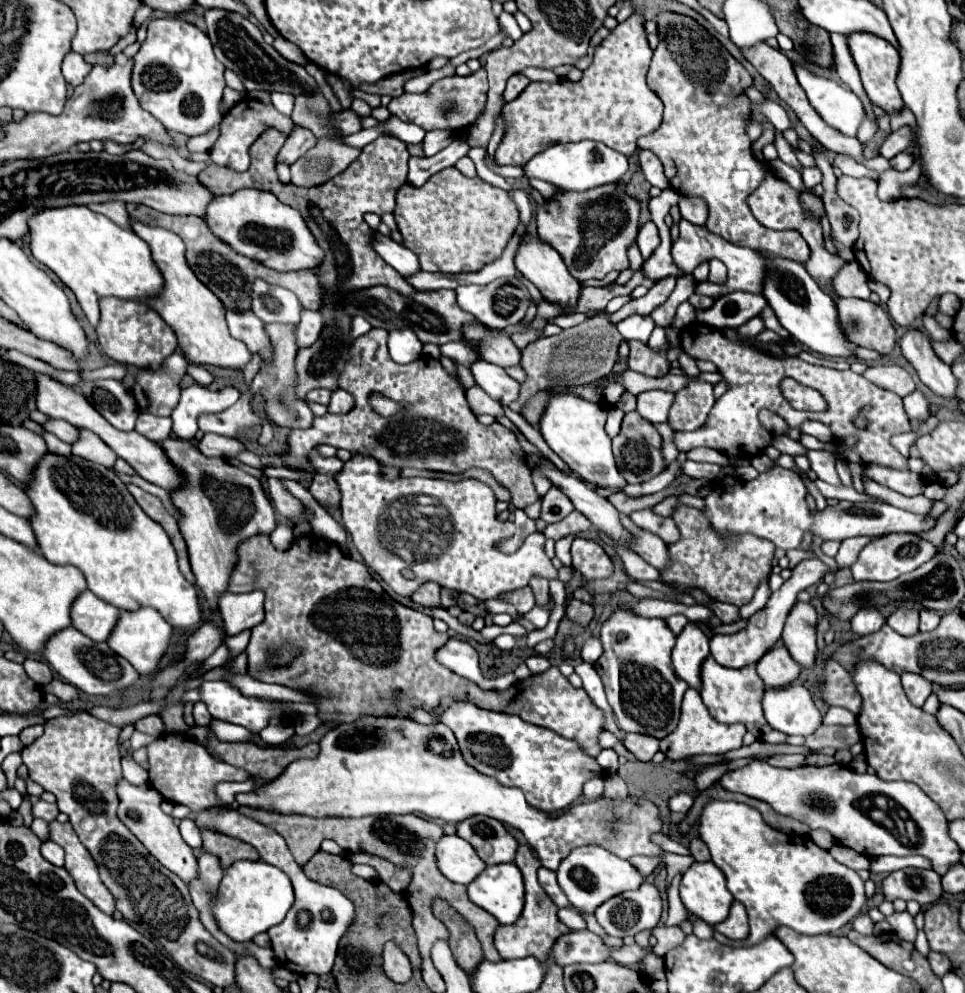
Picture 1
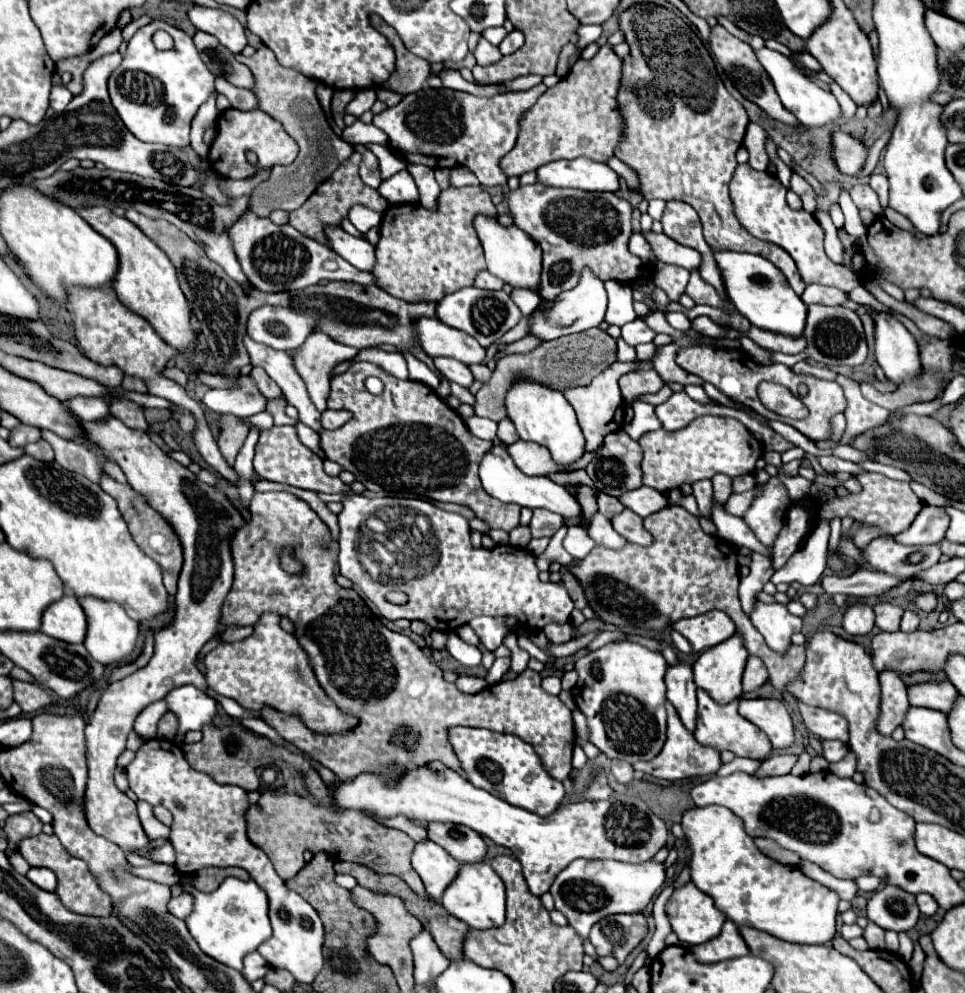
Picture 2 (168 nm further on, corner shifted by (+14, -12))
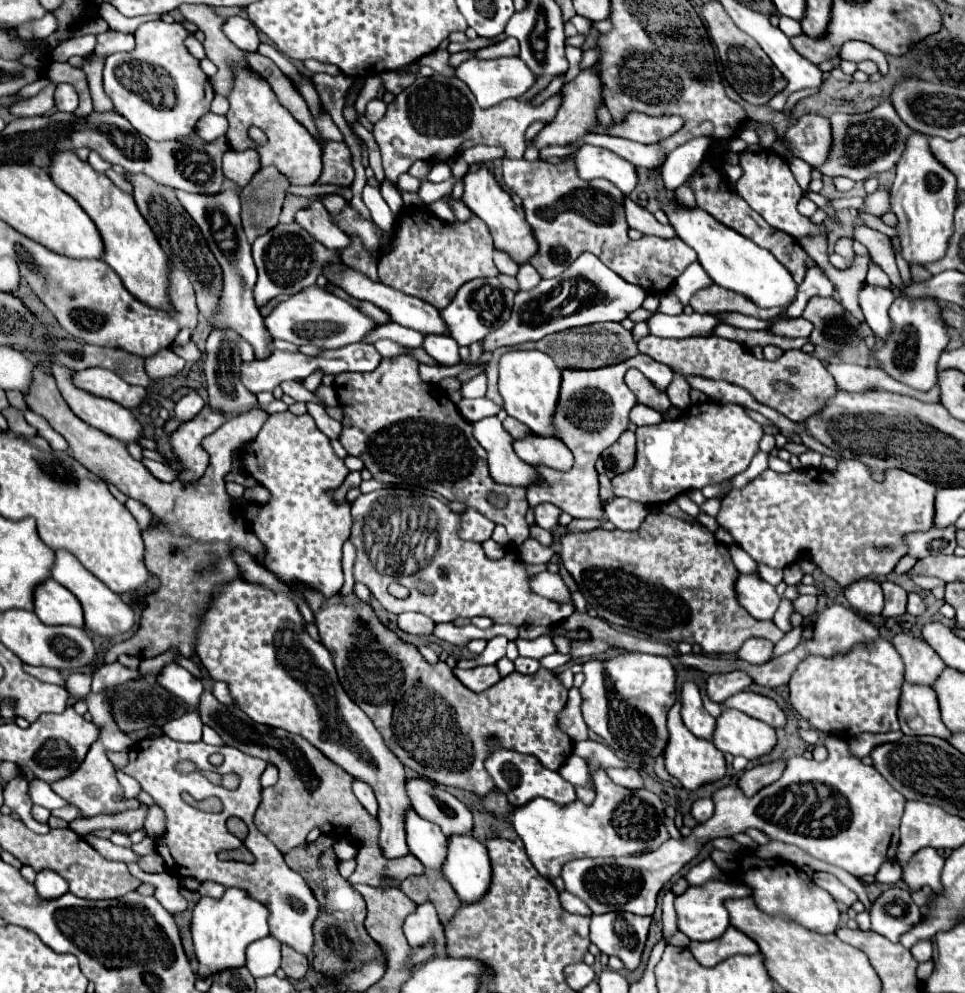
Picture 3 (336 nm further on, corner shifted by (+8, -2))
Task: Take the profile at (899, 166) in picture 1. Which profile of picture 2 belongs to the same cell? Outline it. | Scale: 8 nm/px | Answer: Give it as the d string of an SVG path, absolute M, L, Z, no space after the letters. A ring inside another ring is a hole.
M872 173L870 175L870 187L878 193L880 203L886 209L888 207L888 177L886 175L878 175L878 173Z

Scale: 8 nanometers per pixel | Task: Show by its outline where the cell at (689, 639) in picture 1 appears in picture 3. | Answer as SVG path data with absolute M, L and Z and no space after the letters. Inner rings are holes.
M692 681L682 685L682 721L698 739L712 741L716 719L704 709L698 687Z

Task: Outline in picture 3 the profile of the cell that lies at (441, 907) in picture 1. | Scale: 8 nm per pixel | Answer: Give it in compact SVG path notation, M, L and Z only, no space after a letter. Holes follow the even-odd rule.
M426 869L422 875L408 877L400 885L400 889L418 905L432 901L438 909L438 917L442 923L448 923L462 905L456 891L438 869Z

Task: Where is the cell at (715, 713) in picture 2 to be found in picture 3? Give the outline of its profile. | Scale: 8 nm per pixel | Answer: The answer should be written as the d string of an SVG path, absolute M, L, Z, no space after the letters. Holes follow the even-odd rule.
M724 707L722 715L716 719L712 743L722 753L742 755L746 759L760 759L774 749L776 733L770 725Z

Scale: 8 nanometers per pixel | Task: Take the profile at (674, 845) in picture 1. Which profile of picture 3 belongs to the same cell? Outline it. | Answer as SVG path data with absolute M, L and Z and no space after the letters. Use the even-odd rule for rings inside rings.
M708 881L702 887L688 887L684 895L676 897L676 915L678 915L678 931L682 931L690 941L712 941L718 939L728 927L728 911L724 907L726 899L732 897L748 897L752 895L752 887L748 885L730 885L722 881Z

